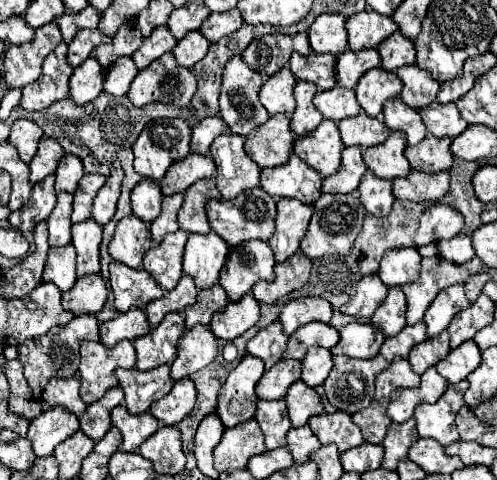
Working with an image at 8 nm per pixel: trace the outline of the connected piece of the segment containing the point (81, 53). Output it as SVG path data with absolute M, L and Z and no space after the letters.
M81 29L81 33L77 33L77 37L69 43L69 53L67 53L69 65L79 67L97 45L109 43L109 41L111 37L103 35L99 29Z

